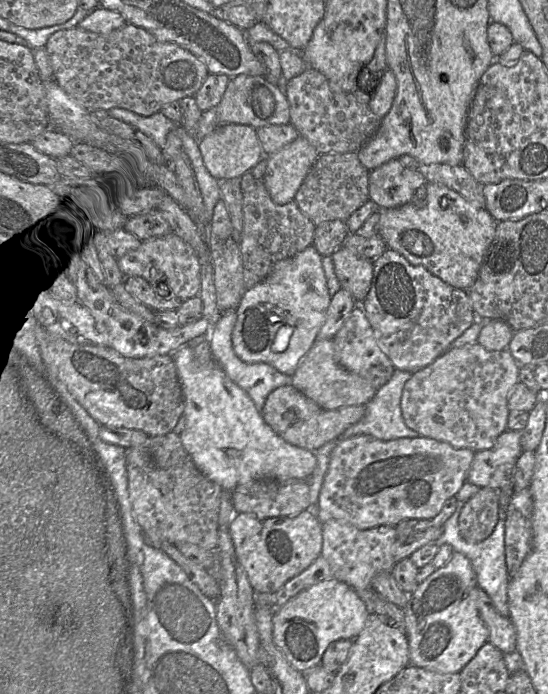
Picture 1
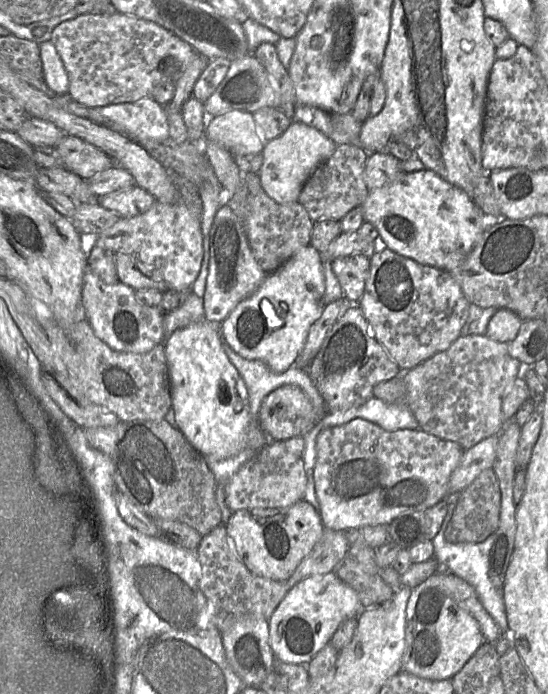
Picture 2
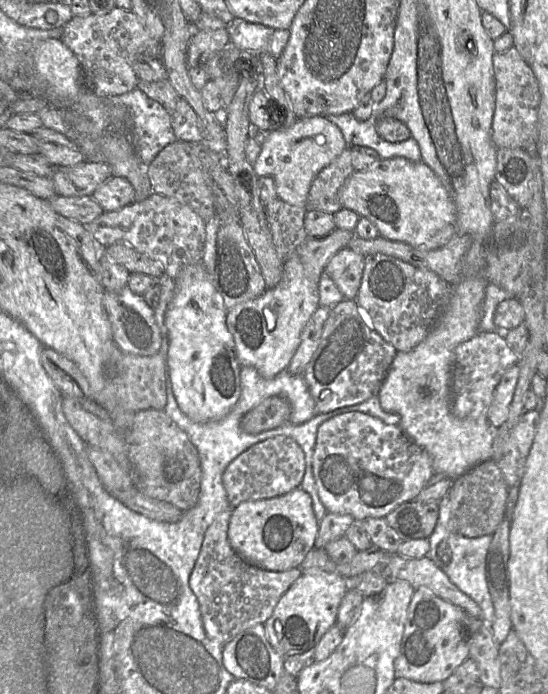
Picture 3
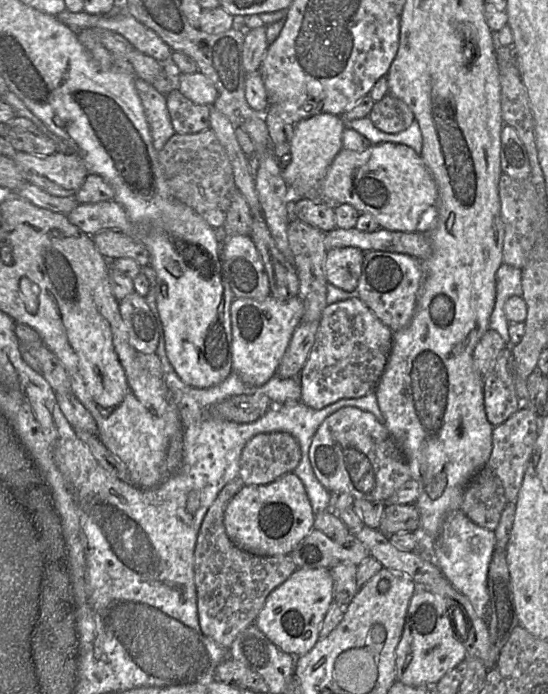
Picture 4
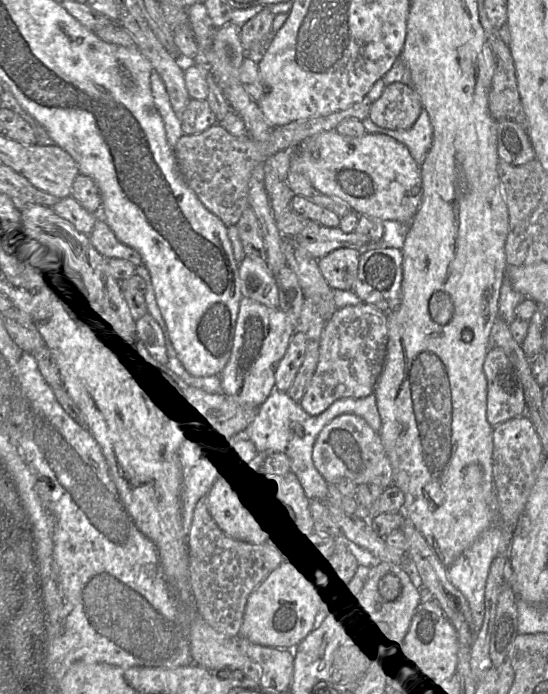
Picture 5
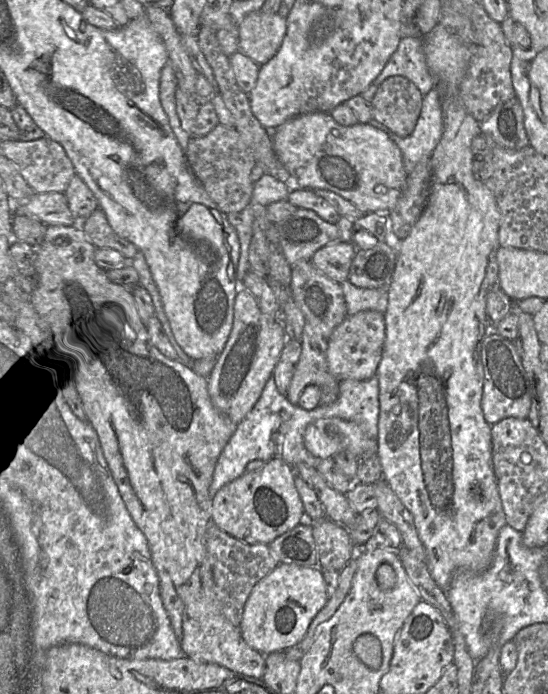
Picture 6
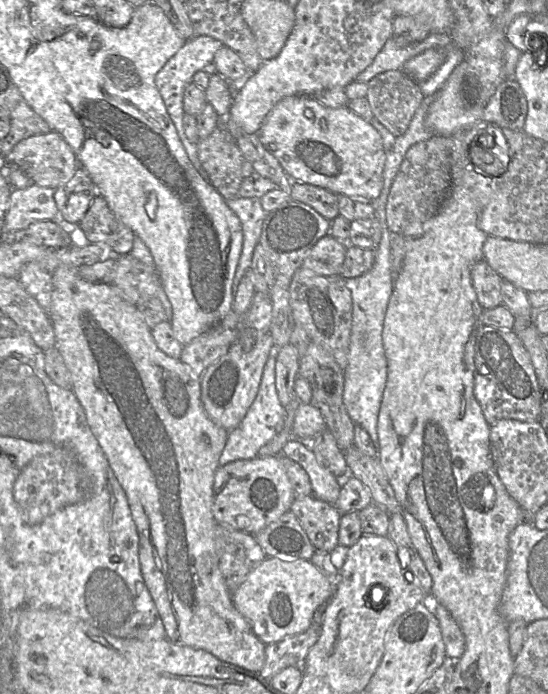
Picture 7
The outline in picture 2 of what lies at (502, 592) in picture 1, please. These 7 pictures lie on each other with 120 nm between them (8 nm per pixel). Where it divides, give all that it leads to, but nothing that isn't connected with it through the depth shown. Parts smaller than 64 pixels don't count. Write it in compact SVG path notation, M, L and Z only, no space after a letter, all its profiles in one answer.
M442 529L432 539L434 545L434 559L441 568L455 574L469 583L476 591L483 607L491 615L503 633L509 633L506 609L502 591L494 587L489 578L490 554L497 537L491 534L481 543L450 543L445 539L445 530Z

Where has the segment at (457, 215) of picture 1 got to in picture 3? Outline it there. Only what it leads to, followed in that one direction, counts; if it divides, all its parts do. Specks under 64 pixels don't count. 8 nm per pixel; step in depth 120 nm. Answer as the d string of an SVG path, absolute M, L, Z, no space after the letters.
M404 157L381 159L366 171L354 171L342 186L339 198L342 208L369 219L382 237L407 243L420 250L440 248L457 235L456 206L440 179L423 161L413 162Z

